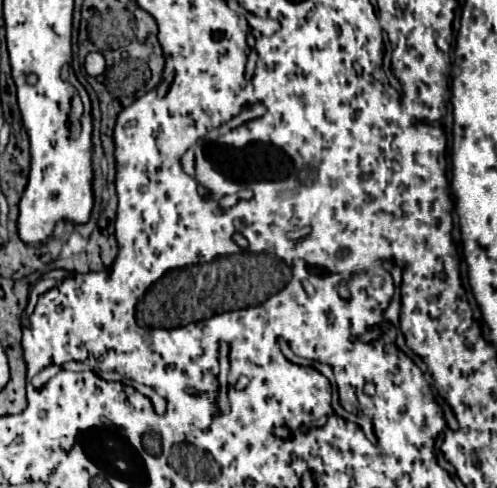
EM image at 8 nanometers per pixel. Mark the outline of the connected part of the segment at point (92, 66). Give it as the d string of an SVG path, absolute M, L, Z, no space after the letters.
M88 53L86 55L86 63L84 63L84 69L88 75L102 75L104 73L104 57L101 53Z

